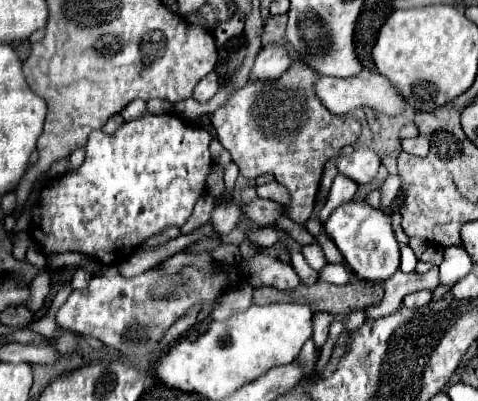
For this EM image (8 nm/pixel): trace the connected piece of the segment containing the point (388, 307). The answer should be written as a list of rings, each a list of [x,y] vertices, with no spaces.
[[[437,266],[431,268],[425,274],[417,274],[417,272],[405,274],[405,272],[397,270],[391,278],[385,280],[385,298],[383,298],[383,302],[379,306],[367,308],[365,310],[365,314],[367,314],[365,320],[377,320],[379,316],[393,314],[407,294],[417,292],[417,290],[433,290],[435,286],[439,286],[439,268]]]

